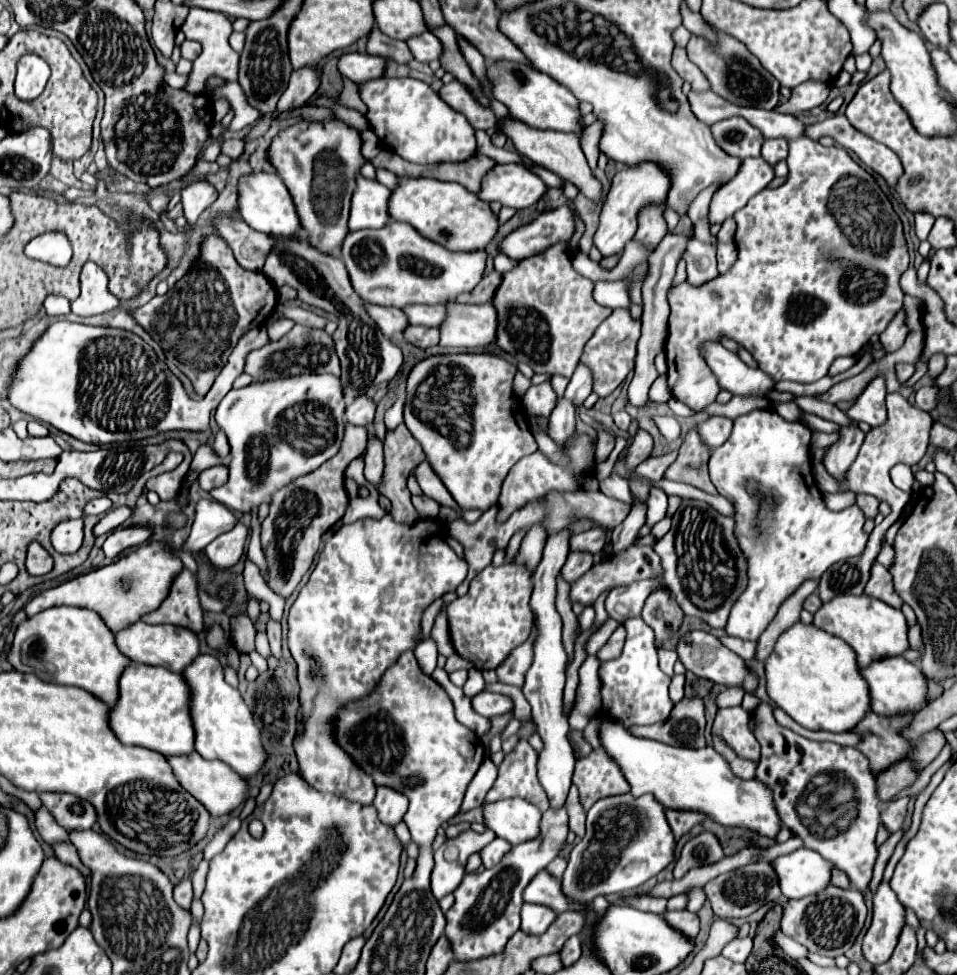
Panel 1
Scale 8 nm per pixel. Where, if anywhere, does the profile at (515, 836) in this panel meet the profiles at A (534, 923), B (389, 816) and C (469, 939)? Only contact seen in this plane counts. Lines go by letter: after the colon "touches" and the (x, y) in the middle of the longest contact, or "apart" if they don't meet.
A: apart
B: apart
C: touches (533, 839)

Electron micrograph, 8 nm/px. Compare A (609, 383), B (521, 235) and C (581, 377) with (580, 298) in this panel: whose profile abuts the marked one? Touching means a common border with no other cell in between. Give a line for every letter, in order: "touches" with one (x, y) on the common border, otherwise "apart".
A: touches (591, 336)
B: touches (544, 250)
C: touches (574, 370)

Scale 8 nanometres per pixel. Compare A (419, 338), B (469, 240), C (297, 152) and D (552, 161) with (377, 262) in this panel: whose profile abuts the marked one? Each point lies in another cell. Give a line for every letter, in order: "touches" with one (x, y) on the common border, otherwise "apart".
A: apart
B: touches (434, 240)
C: touches (343, 240)
D: apart

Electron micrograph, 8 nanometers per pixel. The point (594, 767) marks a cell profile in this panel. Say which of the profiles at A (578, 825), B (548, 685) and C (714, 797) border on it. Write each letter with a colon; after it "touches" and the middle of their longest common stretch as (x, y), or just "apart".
A: touches (579, 796)
B: touches (573, 771)
C: touches (618, 767)

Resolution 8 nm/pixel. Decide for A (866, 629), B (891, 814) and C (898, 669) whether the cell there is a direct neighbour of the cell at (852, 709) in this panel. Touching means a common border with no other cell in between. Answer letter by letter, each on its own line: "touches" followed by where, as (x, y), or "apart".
A: touches (842, 639)
B: apart
C: touches (868, 688)

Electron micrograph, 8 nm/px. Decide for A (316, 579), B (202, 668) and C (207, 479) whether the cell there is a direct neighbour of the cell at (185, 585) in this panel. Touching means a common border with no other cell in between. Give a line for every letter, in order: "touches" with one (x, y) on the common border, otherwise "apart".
A: apart
B: apart
C: apart

